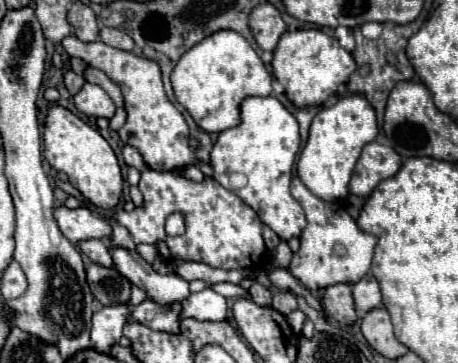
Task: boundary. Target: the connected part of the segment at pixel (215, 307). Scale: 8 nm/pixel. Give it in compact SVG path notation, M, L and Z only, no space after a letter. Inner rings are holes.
M205 288L201 292L193 292L189 298L181 302L179 320L195 318L195 320L225 320L227 318L227 302L221 294Z

